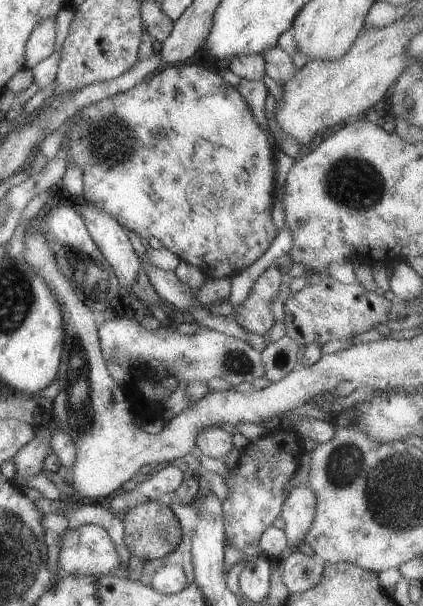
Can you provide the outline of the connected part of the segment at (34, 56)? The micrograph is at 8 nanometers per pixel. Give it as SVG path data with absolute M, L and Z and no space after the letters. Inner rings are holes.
M57 16L46 18L34 28L26 43L26 64L24 71L30 71L55 51Z

